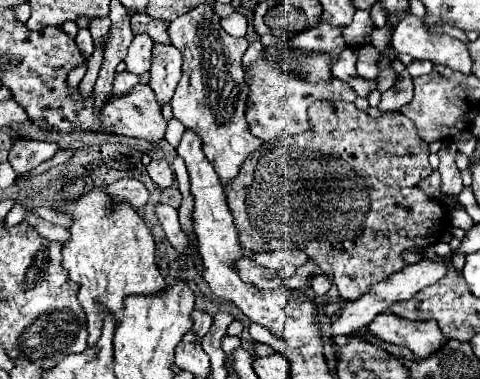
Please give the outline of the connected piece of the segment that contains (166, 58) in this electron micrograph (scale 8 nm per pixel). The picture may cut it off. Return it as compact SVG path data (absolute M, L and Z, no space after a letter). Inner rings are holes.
M155 42L153 64L149 74L151 74L149 86L153 88L159 104L169 102L181 76L181 52L173 44Z

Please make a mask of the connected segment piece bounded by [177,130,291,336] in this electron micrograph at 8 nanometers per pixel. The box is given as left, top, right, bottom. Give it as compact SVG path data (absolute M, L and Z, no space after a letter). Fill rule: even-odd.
M185 130L183 138L177 146L177 154L187 164L187 172L189 172L189 180L191 180L191 194L195 198L193 224L195 224L195 234L199 240L199 254L201 254L201 262L203 262L201 276L205 278L205 282L209 284L213 294L217 294L225 300L231 300L233 304L237 304L241 308L241 312L249 320L269 328L275 336L281 336L281 330L285 324L285 306L291 296L289 288L283 286L273 292L259 292L255 286L251 286L239 278L237 268L235 268L235 262L243 258L243 246L239 242L239 232L235 228L231 210L227 206L225 192L219 184L219 176L215 174L211 162L207 160L207 156L203 152L203 142L195 130Z

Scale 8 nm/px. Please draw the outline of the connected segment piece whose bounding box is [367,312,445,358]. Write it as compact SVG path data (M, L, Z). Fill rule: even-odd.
M381 312L379 316L375 316L373 322L367 326L367 330L375 338L409 348L419 358L429 356L431 352L439 350L445 340L445 336L439 332L439 326L435 324L435 320L413 322L413 320L399 318L391 312Z

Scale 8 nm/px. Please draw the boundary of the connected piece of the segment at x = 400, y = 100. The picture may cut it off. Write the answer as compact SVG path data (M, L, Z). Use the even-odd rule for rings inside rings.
M403 72L403 82L397 84L397 88L391 88L389 92L383 94L379 108L381 110L399 110L403 104L409 102L413 94L413 86L411 86L411 78L407 72Z

